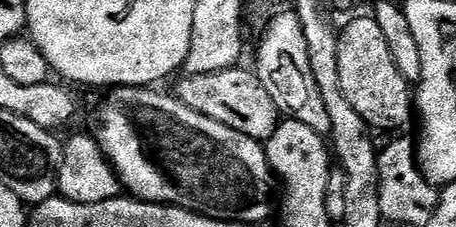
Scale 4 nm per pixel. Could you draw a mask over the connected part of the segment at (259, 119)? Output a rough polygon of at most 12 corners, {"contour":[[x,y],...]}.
{"contour":[[253,69],[179,77],[192,112],[265,143],[280,115]]}

